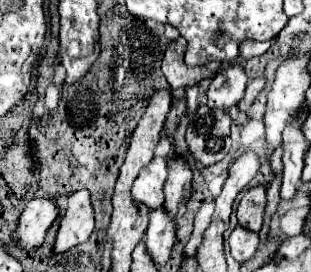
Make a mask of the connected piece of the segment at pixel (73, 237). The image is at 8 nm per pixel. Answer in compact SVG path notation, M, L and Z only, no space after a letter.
M80 189L66 199L66 209L60 217L60 227L52 251L64 253L88 241L92 229L94 229L94 211L90 205L90 193L86 189Z

